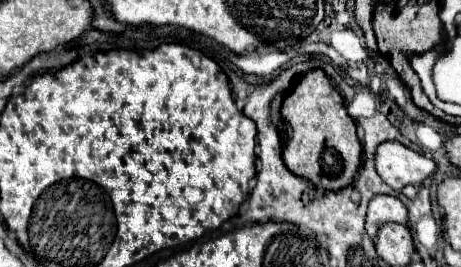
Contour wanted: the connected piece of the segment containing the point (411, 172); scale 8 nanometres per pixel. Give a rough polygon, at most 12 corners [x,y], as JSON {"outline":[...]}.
{"outline":[[382,141],[376,173],[396,191],[420,185],[436,163],[398,141]]}

